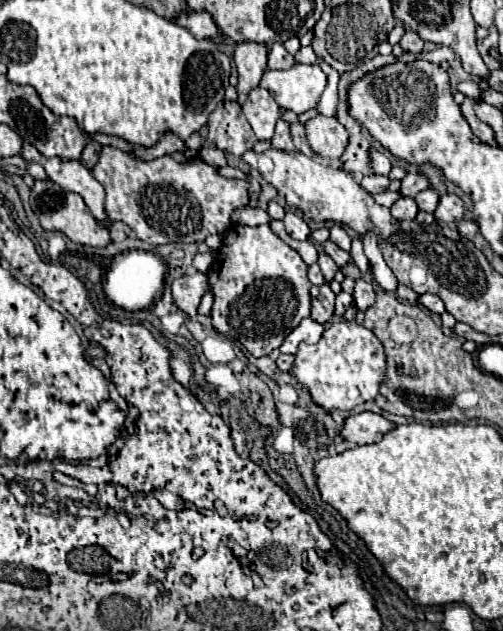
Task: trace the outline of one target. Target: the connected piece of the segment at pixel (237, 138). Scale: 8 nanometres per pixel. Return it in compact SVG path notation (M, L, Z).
M223 102L215 108L209 116L209 140L223 152L231 152L241 156L243 152L251 150L255 134L245 120L245 116L237 110L237 102Z

